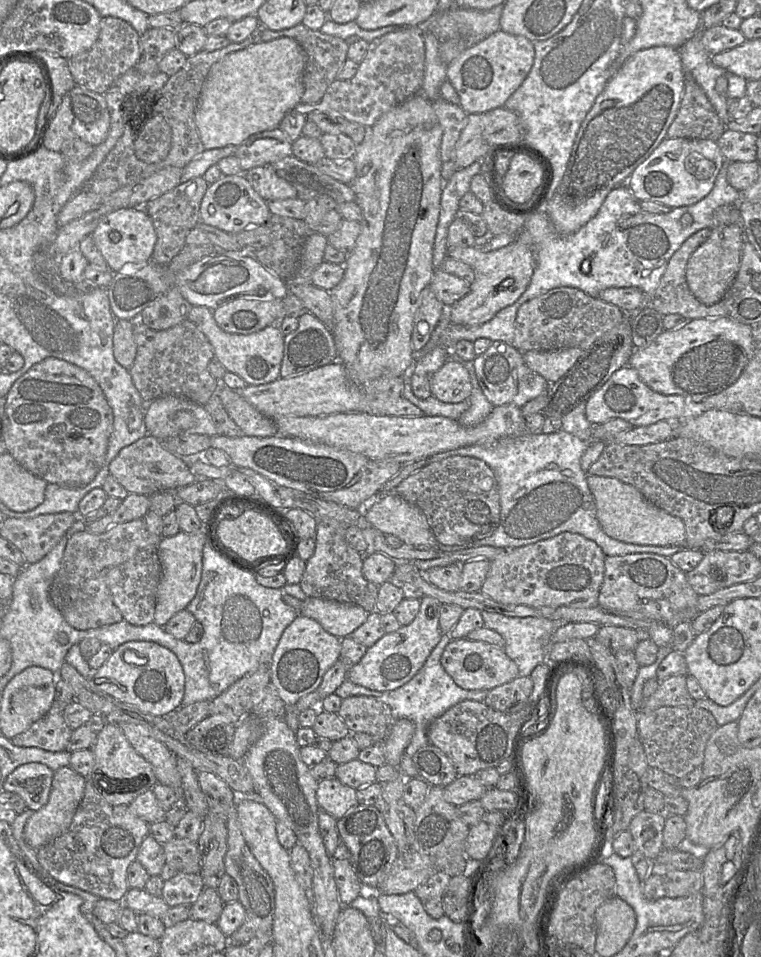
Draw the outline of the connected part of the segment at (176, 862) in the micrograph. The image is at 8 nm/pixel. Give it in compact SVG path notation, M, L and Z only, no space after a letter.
M175 836L163 844L163 849L165 862L174 866L177 871L199 874L200 864L197 842Z

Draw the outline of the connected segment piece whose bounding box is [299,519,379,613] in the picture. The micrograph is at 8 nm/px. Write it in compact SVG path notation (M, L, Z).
M335 519L318 520L315 551L306 561L306 569L299 585L307 597L352 603L371 613L375 611L379 586L364 577L362 566L365 554L360 554L347 544L345 540L347 528L345 524Z

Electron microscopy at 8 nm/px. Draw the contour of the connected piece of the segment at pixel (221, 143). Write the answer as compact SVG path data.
M290 37L251 45L214 63L195 109L195 123L204 148L239 146L252 135L279 127L283 117L301 102L304 69L304 51Z

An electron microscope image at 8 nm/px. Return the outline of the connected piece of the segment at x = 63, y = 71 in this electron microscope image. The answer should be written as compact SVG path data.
M40 52L40 54L38 57L50 75L53 88L53 105L55 111L57 111L64 95L69 92L76 83L70 73L67 59L49 52Z

